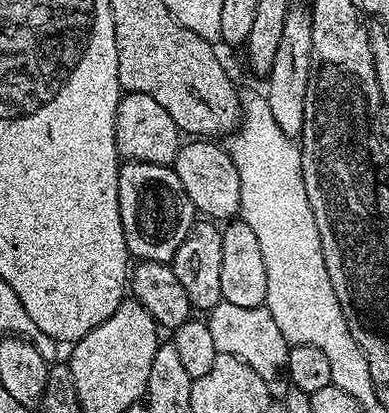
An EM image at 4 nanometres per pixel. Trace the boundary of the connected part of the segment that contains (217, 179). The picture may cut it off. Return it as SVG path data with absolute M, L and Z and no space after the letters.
M191 138L180 147L175 156L174 170L177 178L181 178L181 186L185 186L185 194L189 194L189 202L193 202L196 213L212 218L217 222L234 219L240 208L240 178L237 168L229 153L222 145L211 138Z

